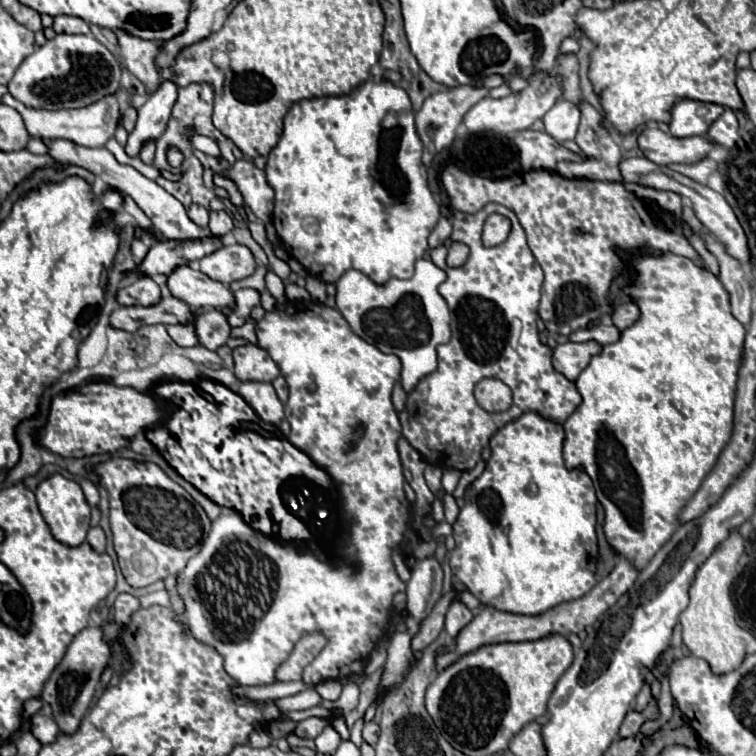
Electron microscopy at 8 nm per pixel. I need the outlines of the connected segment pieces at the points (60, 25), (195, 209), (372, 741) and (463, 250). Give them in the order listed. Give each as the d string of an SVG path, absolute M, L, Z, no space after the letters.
M56 16L54 30L66 34L90 34L90 26L78 16Z
M190 206L188 208L188 216L198 224L198 226L208 226L208 208L204 206Z
M368 722L368 724L364 724L362 738L364 738L364 742L366 742L366 744L370 744L370 746L376 746L376 742L378 742L378 734L380 734L380 728L378 728L378 724L374 724L374 722Z
M452 242L450 248L448 248L448 266L462 266L468 258L468 246L466 244L460 244L460 242Z

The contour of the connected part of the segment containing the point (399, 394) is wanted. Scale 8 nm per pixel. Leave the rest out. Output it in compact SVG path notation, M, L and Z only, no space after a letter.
M396 382L394 390L392 390L392 404L396 408L396 412L402 412L406 408L406 400L408 400L408 394L402 390L402 386Z

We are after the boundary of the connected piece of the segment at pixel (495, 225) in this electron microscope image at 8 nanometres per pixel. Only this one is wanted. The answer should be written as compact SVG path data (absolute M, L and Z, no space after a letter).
M492 214L492 216L488 216L488 220L484 224L482 244L484 246L496 246L496 244L506 240L508 232L510 232L510 220L500 216L500 214Z

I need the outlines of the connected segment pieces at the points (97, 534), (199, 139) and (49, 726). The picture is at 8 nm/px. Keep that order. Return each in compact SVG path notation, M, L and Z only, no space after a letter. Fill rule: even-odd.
M90 528L90 530L88 530L88 538L86 538L86 542L92 546L94 552L102 554L104 548L106 548L106 538L104 538L102 528Z
M202 135L193 136L192 146L194 146L194 148L199 151L207 153L210 156L221 157L221 153L217 143L211 138L208 138L206 136L202 136ZM206 148L210 148L210 149L206 151Z
M34 714L34 716L30 718L30 722L32 722L30 732L32 732L42 744L50 744L50 742L56 740L56 736L58 736L58 726L56 726L56 722L54 722L52 718L42 716L42 714Z

